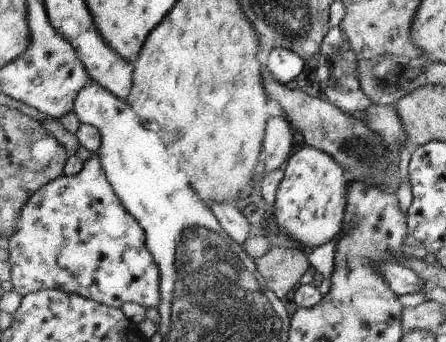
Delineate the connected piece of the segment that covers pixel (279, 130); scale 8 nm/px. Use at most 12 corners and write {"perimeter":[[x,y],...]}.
{"perimeter":[[276,111],[264,137],[262,169],[269,173],[292,152],[292,128]]}

